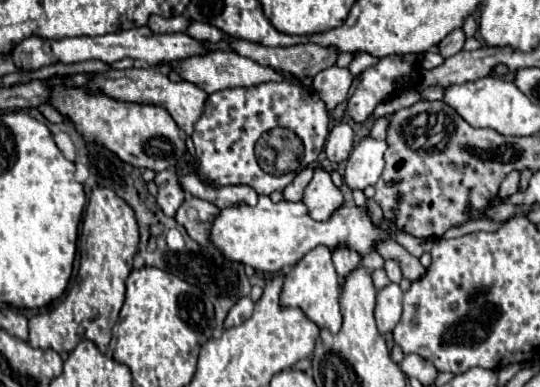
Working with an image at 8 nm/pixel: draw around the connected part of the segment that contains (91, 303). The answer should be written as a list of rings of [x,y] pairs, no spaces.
[[[94,187],[86,217],[80,235],[80,269],[78,277],[62,299],[52,303],[46,309],[40,309],[36,315],[30,317],[30,339],[32,347],[40,349],[54,349],[58,353],[70,353],[80,341],[88,339],[96,343],[96,347],[106,353],[112,327],[118,321],[118,313],[124,303],[126,293],[126,279],[132,271],[132,261],[138,251],[138,223],[134,217],[134,209],[122,201],[112,189]]]

